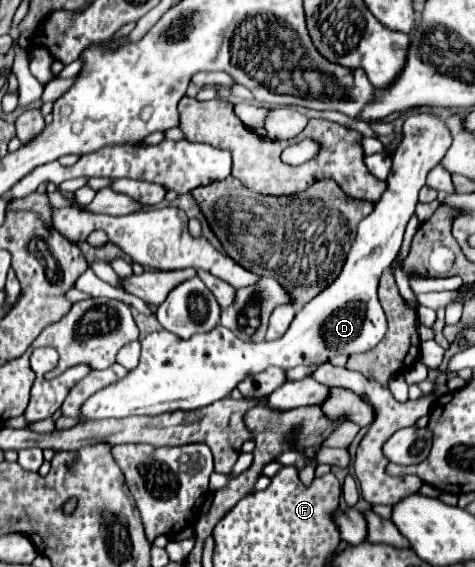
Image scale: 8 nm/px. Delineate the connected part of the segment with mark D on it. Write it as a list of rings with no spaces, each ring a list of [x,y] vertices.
[[[414,113],[406,117],[402,143],[398,153],[392,155],[392,171],[386,181],[388,187],[376,201],[374,211],[358,223],[342,271],[296,313],[284,337],[276,341],[244,343],[224,325],[216,325],[208,333],[196,333],[190,339],[180,339],[170,331],[150,333],[140,341],[142,355],[138,367],[128,371],[124,379],[86,399],[80,407],[80,419],[100,421],[110,417],[194,411],[228,397],[242,379],[270,365],[290,369],[296,365],[326,363],[340,353],[352,355],[376,347],[386,333],[386,315],[376,295],[378,279],[400,251],[406,223],[414,215],[418,191],[424,187],[428,171],[442,161],[450,145],[452,133],[438,115]]]

